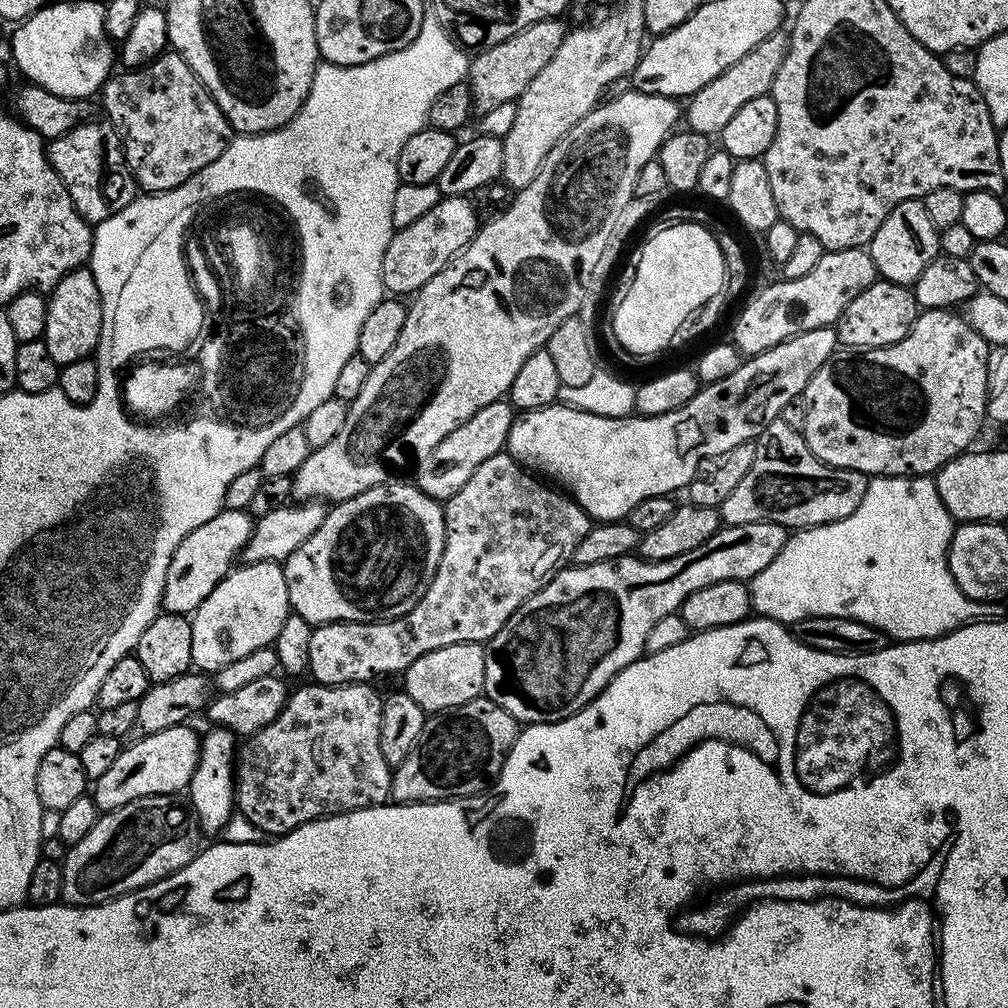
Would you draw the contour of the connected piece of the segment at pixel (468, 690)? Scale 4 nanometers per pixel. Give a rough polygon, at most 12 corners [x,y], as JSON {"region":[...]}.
{"region":[[485,645],[422,654],[402,674],[425,713],[481,695]]}

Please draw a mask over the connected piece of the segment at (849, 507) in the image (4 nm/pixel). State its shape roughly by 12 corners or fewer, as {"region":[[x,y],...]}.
{"region":[[778,418],[719,506],[725,525],[803,530],[858,510],[864,473],[829,468]]}

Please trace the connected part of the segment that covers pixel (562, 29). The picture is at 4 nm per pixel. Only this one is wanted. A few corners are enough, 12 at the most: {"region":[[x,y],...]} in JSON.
{"region":[[560,18],[526,26],[471,57],[483,114],[515,102],[562,46]]}

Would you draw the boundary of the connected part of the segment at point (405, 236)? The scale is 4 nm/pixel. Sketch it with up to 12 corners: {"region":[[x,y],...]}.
{"region":[[468,196],[392,233],[382,282],[415,294],[476,236]]}

